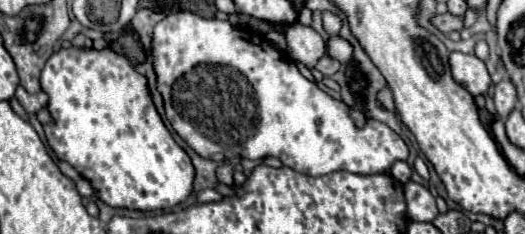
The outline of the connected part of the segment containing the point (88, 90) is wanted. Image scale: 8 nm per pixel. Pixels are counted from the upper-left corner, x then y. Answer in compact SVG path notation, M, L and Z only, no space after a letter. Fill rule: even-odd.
M60 49L42 69L40 83L50 97L48 109L54 119L54 125L44 125L50 147L56 151L58 159L68 161L90 181L104 203L136 211L156 211L174 207L190 197L194 187L194 165L162 123L148 93L146 79L134 71L126 57L112 49Z

